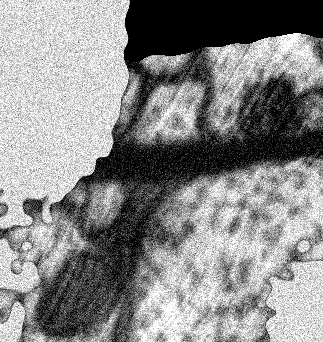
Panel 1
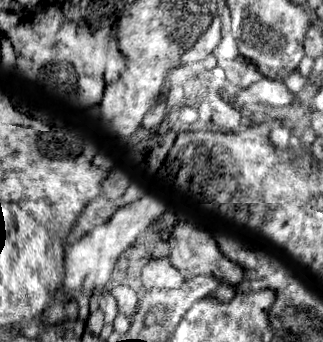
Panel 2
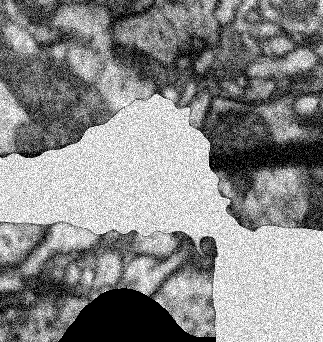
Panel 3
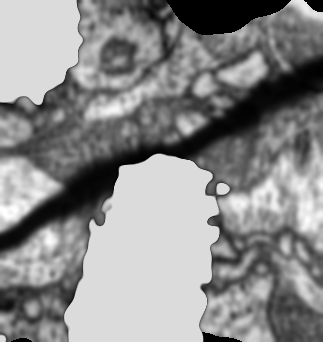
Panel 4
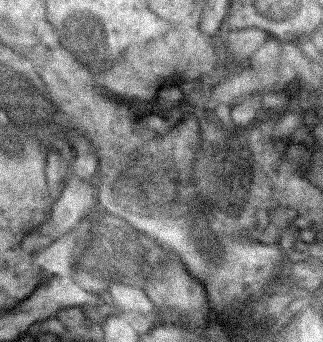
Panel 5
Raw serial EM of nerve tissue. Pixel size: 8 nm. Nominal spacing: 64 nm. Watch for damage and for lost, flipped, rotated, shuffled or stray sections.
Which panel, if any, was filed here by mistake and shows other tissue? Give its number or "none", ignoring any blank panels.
1

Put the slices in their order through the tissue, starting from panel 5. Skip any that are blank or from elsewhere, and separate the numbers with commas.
5, 3, 2, 4

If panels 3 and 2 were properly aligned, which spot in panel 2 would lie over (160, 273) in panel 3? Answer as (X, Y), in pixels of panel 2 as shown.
(179, 306)

